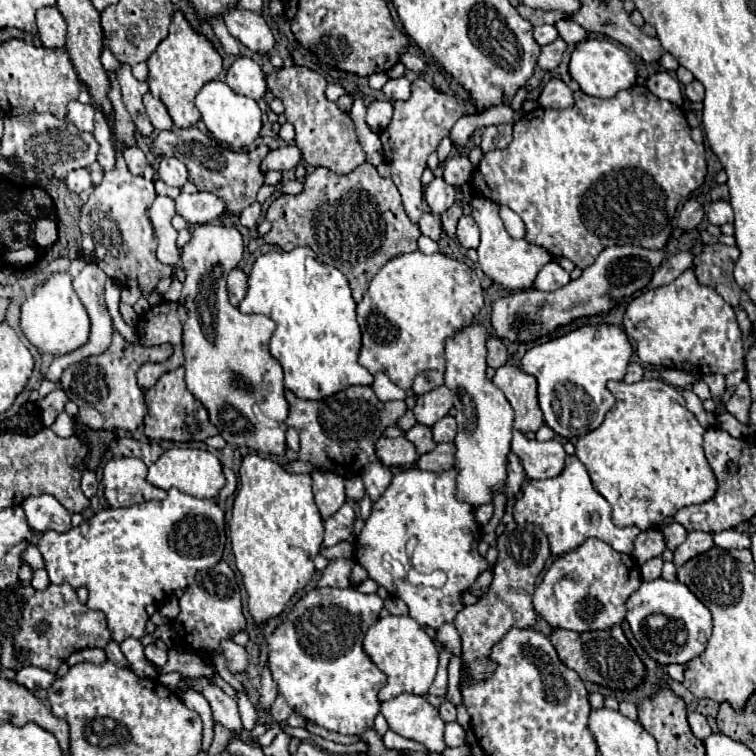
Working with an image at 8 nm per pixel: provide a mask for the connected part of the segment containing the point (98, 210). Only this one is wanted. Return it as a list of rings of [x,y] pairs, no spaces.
[[[116,144],[116,168],[104,174],[102,184],[94,188],[84,204],[80,214],[80,230],[82,234],[90,234],[94,238],[96,264],[110,278],[114,278],[120,286],[140,286],[144,294],[150,294],[158,280],[172,276],[172,268],[162,266],[156,260],[156,240],[152,222],[146,214],[148,204],[144,198],[144,188],[147,188],[151,204],[157,196],[154,181],[147,181],[146,186],[142,176],[132,176],[122,158],[122,148]]]

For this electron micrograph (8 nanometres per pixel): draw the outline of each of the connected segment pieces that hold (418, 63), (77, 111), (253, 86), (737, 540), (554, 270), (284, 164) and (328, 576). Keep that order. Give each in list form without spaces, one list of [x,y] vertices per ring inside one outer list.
[[[406,52],[401,55],[401,62],[405,65],[406,69],[414,71],[415,73],[422,73],[425,68],[424,61],[417,55]]]
[[[78,100],[68,104],[68,122],[72,122],[80,132],[94,130],[94,108],[90,104],[80,104]]]
[[[240,56],[236,62],[226,70],[226,82],[234,92],[240,92],[242,96],[260,100],[266,92],[266,82],[262,82],[262,70],[260,66],[248,58]]]
[[[724,530],[714,534],[714,542],[718,548],[732,550],[732,548],[748,548],[750,546],[750,536],[748,534],[738,534],[736,530]]]
[[[548,262],[540,268],[540,272],[536,274],[536,280],[534,280],[534,288],[536,290],[558,290],[562,286],[566,286],[570,282],[570,274],[556,262]]]
[[[288,144],[288,146],[282,146],[282,148],[272,150],[266,156],[262,168],[264,168],[264,172],[270,172],[270,170],[282,170],[282,172],[286,172],[290,168],[296,168],[296,164],[300,160],[302,160],[300,148],[296,144]]]
[[[330,560],[326,570],[322,572],[322,578],[318,582],[320,588],[332,586],[332,588],[348,588],[350,586],[350,570],[354,566],[354,560]]]

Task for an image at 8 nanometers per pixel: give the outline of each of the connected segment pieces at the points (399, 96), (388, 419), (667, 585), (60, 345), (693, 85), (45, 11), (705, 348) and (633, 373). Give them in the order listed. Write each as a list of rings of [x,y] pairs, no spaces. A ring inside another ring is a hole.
[[[404,76],[402,78],[388,78],[388,82],[384,84],[382,92],[392,102],[396,102],[396,100],[408,100],[408,96],[410,96],[410,82]]]
[[[350,386],[344,392],[328,396],[324,400],[300,400],[286,390],[290,414],[286,426],[292,426],[300,434],[298,460],[310,462],[318,470],[336,470],[340,464],[352,464],[358,460],[358,474],[366,464],[378,462],[374,446],[388,426],[394,426],[406,412],[404,402],[380,402],[370,386]]]
[[[664,578],[642,582],[642,586],[626,600],[626,610],[626,620],[634,638],[662,666],[684,664],[696,658],[704,652],[704,644],[712,634],[712,614],[682,582],[668,582]]]
[[[50,274],[46,282],[34,290],[34,294],[22,304],[20,328],[30,344],[34,344],[40,352],[48,352],[52,356],[74,352],[88,342],[90,320],[86,308],[72,290],[70,274]]]
[[[698,80],[690,82],[690,84],[686,86],[686,96],[688,96],[692,102],[702,102],[702,100],[704,100],[704,86],[702,86]]]
[[[42,8],[36,14],[40,40],[46,48],[62,48],[66,42],[66,24],[56,8]]]
[[[692,270],[680,274],[672,284],[660,286],[634,298],[624,314],[624,330],[636,346],[642,362],[678,368],[690,374],[730,374],[744,366],[742,334],[736,314],[712,288],[698,284]]]
[[[630,362],[628,372],[624,376],[624,382],[632,384],[632,382],[640,382],[640,380],[642,380],[642,366],[638,362]]]

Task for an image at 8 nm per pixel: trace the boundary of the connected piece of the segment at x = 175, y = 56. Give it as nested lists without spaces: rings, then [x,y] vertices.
[[[176,12],[168,36],[158,44],[156,52],[148,58],[148,86],[150,92],[156,94],[168,108],[168,114],[174,122],[174,128],[190,128],[200,120],[200,112],[194,106],[196,94],[202,90],[202,86],[222,72],[222,58],[214,50],[214,46],[200,34],[192,30],[192,26],[186,22],[182,12]]]

